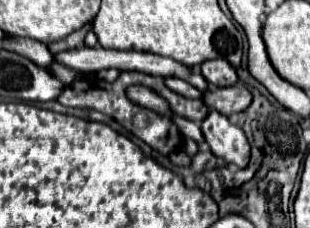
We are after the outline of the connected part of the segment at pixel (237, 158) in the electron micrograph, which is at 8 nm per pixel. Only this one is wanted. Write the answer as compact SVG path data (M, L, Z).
M210 111L202 123L202 133L216 157L246 169L250 161L250 143L240 125L230 123L230 119L218 111Z

